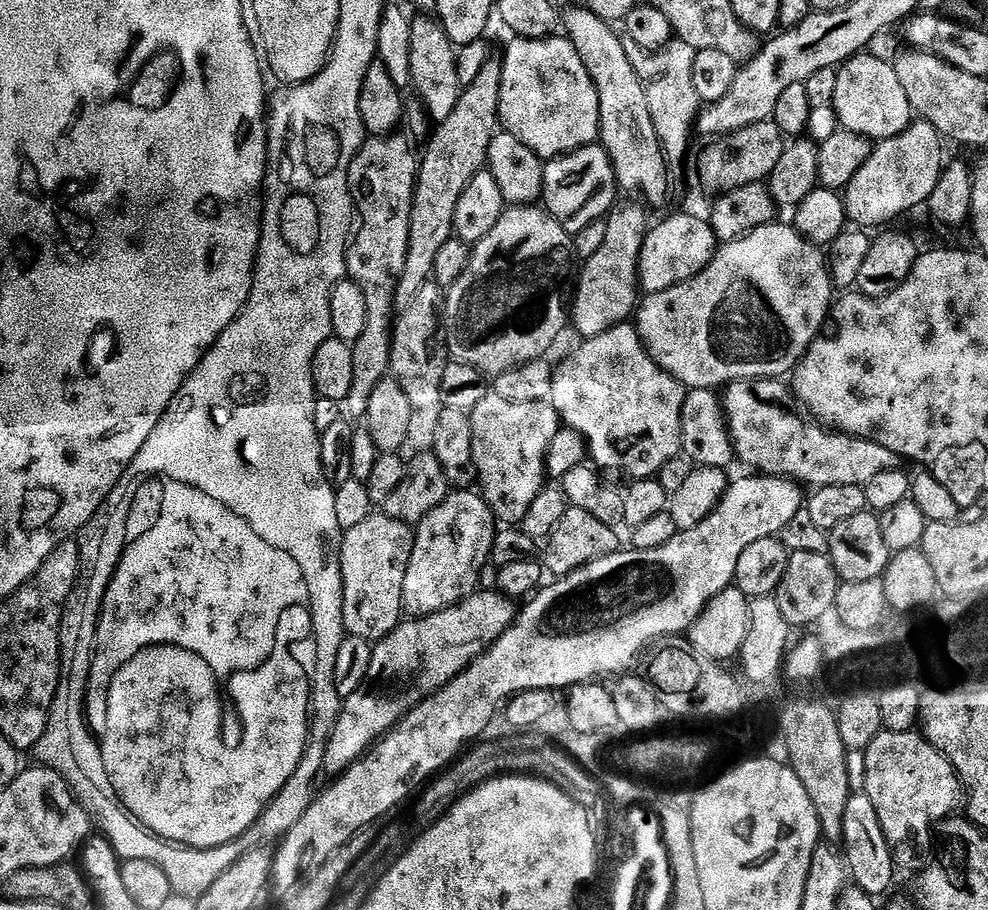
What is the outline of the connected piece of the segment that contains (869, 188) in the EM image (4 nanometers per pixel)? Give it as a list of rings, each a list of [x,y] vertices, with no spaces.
[[[912,122],[896,137],[879,141],[862,170],[858,170],[848,187],[843,189],[842,201],[847,219],[856,224],[884,224],[919,204],[920,207],[927,205],[930,194],[934,194],[934,186],[938,186],[945,163],[940,144],[942,137],[935,126],[923,122]]]

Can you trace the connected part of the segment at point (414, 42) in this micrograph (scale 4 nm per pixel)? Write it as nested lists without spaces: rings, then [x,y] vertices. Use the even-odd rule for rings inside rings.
[[[418,16],[412,20],[410,34],[410,68],[409,83],[415,88],[427,117],[435,123],[442,121],[454,110],[462,91],[457,78],[456,50],[441,27],[433,17]]]

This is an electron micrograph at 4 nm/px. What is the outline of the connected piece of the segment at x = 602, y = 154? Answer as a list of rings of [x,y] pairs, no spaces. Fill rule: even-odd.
[[[600,146],[580,148],[567,156],[549,159],[544,165],[542,204],[569,234],[581,232],[586,226],[607,217],[617,203],[618,185],[607,152]]]

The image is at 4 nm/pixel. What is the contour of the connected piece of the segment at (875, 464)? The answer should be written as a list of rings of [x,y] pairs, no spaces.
[[[733,380],[723,389],[722,403],[735,459],[749,464],[752,467],[749,469],[765,476],[779,476],[801,486],[812,484],[816,488],[825,488],[855,484],[863,486],[876,474],[901,467],[901,457],[874,441],[849,436],[839,430],[829,430],[816,422],[802,426],[805,420],[803,415],[798,414],[796,422],[796,416],[788,418],[787,407],[780,414],[776,408],[758,402],[750,390],[756,390],[756,380]]]

